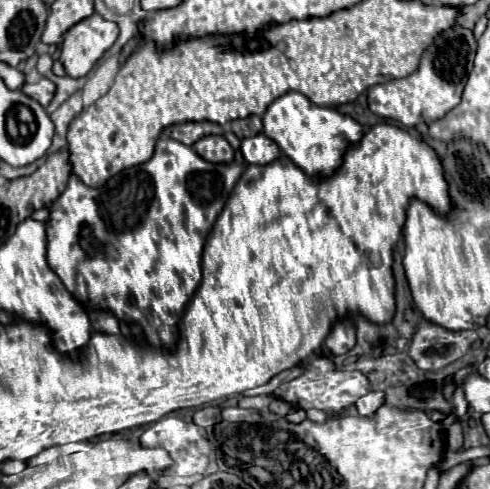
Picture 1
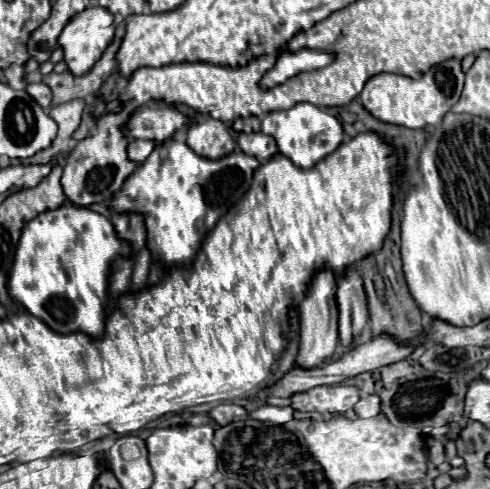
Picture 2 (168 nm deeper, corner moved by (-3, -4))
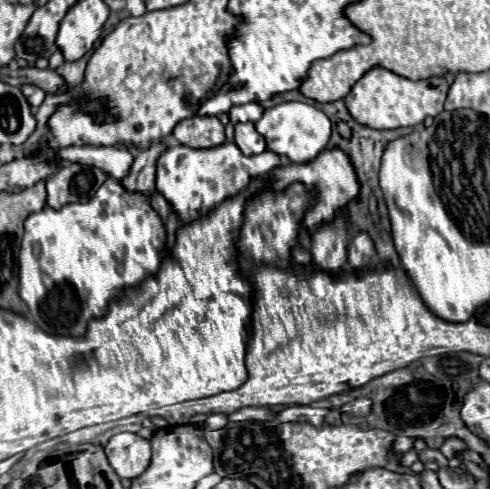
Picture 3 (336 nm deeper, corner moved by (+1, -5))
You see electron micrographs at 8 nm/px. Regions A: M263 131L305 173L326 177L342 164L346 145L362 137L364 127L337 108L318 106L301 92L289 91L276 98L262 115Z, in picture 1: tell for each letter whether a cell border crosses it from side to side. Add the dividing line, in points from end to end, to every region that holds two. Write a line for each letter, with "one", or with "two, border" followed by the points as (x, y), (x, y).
A: one

